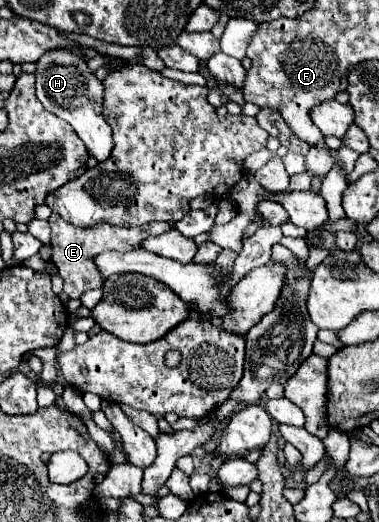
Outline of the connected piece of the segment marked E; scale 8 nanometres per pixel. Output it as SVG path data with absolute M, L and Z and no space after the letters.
M50 215L48 222L52 227L52 263L56 265L60 277L64 279L64 293L68 297L80 297L82 293L86 293L88 289L96 289L104 285L102 273L98 271L96 263L94 263L94 255L102 253L102 251L134 251L134 249L142 249L142 241L152 237L152 235L160 235L164 231L170 231L172 225L170 223L148 223L146 227L112 227L112 225L96 225L90 229L78 229L74 225L70 225L68 221L60 219L60 215Z

